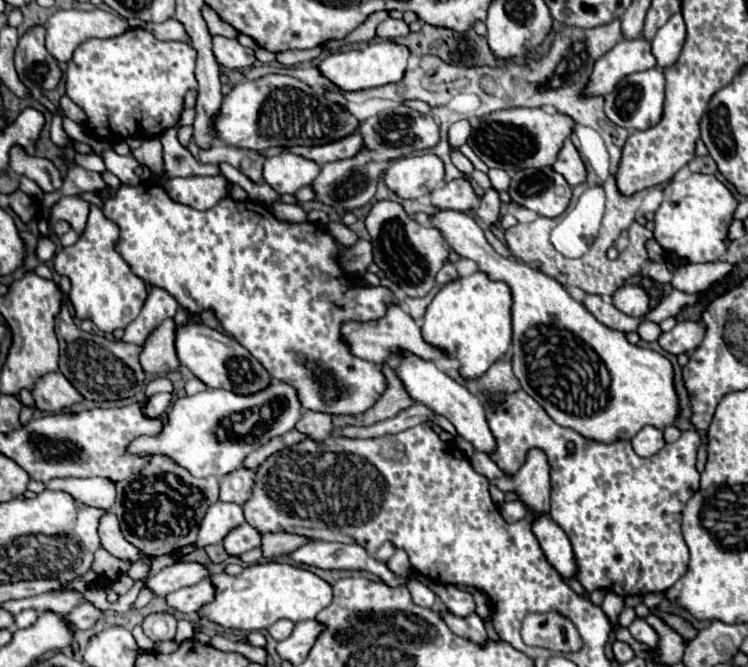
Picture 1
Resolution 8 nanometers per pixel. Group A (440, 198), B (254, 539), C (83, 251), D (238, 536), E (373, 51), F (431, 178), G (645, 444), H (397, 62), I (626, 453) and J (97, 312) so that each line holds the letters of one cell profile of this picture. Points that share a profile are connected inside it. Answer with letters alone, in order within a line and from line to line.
A
B D
C J
E H
F
G
I

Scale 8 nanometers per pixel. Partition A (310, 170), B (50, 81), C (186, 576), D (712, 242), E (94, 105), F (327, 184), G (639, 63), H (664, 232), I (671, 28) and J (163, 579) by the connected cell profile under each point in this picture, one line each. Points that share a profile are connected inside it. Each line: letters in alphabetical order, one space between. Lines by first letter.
A
B
C J
D H
E
F
G
I

